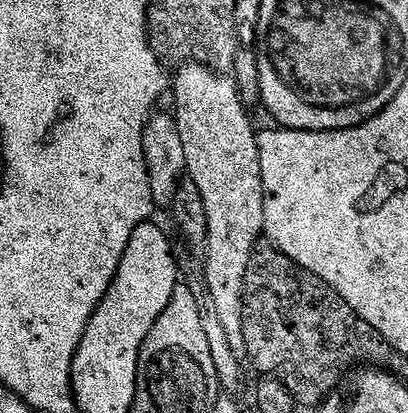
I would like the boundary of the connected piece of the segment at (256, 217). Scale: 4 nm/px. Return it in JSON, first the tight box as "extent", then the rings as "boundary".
{"extent":[173,65,264,353],"boundary":[[[183,65],[178,71],[179,76],[173,79],[175,124],[181,133],[181,145],[185,145],[187,175],[201,189],[205,217],[209,217],[205,276],[229,344],[239,353],[245,348],[243,282],[251,254],[264,234],[259,136],[230,78],[202,65]]]}

